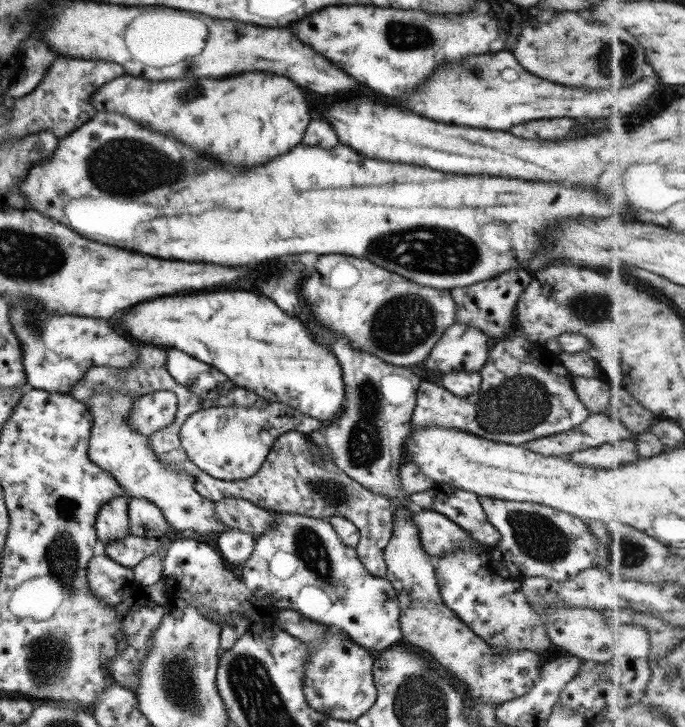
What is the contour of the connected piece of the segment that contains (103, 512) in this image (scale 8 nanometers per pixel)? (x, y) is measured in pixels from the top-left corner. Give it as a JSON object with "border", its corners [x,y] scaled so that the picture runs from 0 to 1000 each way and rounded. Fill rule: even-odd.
{"border":[[[161,685],[145,697],[137,718],[142,746],[156,748],[190,735],[184,697],[187,686]]]}

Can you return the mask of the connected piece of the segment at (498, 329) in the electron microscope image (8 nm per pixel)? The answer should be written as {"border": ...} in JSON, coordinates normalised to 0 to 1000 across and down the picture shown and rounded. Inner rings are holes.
{"border":[[[749,370],[686,393],[661,396],[657,404],[664,417],[664,444],[696,451],[708,459],[714,470],[726,470],[749,451],[746,440],[749,440],[752,418],[758,413],[758,404],[762,404],[764,396],[772,388],[772,376],[764,370]]]}

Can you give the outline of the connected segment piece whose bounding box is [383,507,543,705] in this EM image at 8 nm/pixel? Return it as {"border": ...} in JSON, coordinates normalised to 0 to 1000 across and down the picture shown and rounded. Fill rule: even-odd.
{"border":[[[582,697],[574,708],[574,724],[569,741],[559,758],[559,770],[564,776],[562,795],[571,802],[578,816],[578,824],[584,834],[582,858],[585,868],[585,880],[612,889],[620,894],[669,938],[679,944],[679,955],[693,966],[727,966],[730,970],[747,960],[764,957],[775,949],[788,927],[788,917],[793,915],[788,901],[772,894],[756,894],[737,898],[727,904],[715,898],[712,886],[699,878],[692,869],[685,867],[680,858],[676,858],[664,847],[660,839],[655,839],[642,821],[638,796],[634,791],[634,781],[629,779],[629,766],[616,757],[612,748],[612,733],[606,719],[601,717],[601,707],[606,704],[594,697]]]}

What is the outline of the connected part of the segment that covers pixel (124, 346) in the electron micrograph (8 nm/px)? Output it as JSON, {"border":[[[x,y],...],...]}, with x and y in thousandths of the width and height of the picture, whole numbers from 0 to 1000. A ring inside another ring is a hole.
{"border":[[[25,411],[13,421],[12,439],[16,457],[28,469],[32,505],[39,534],[85,539],[101,543],[128,506],[161,503],[162,506],[193,506],[201,498],[190,468],[174,465],[153,443],[101,432],[77,432],[61,424],[51,411]]]}

